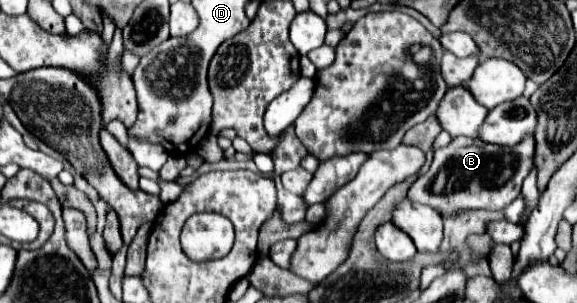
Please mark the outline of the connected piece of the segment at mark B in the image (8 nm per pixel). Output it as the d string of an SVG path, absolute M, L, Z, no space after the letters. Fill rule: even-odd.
M455 137L447 147L435 149L429 171L419 175L419 179L411 185L407 199L411 203L431 205L443 217L455 217L463 211L473 211L473 209L487 209L487 211L503 209L521 193L521 183L533 165L533 149L535 149L533 137L525 137L515 147L499 147L479 139ZM441 171L443 171L443 185L435 189L435 181Z

